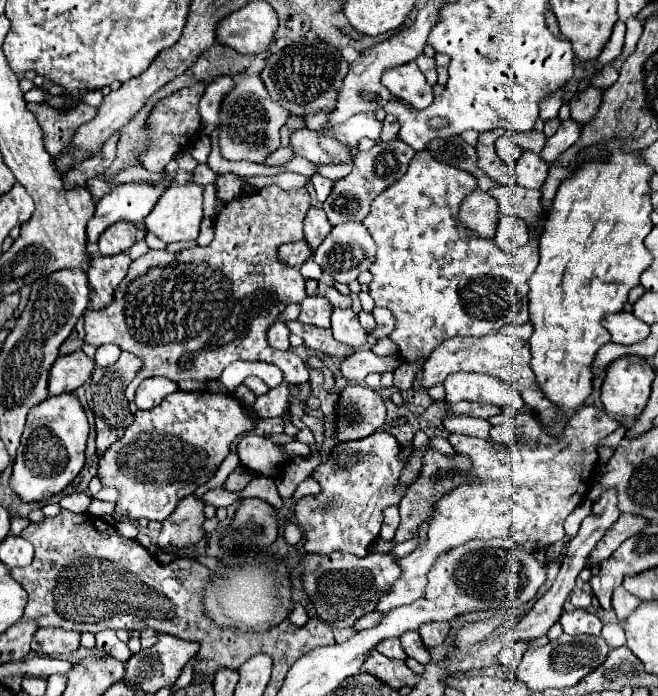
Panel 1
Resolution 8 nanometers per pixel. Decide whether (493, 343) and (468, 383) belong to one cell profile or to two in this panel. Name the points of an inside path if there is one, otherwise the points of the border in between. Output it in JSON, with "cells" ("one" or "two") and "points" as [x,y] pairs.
{"cells":"two","points":[[443,383],[449,375],[461,371],[489,374],[513,386],[520,393],[525,407]]}

